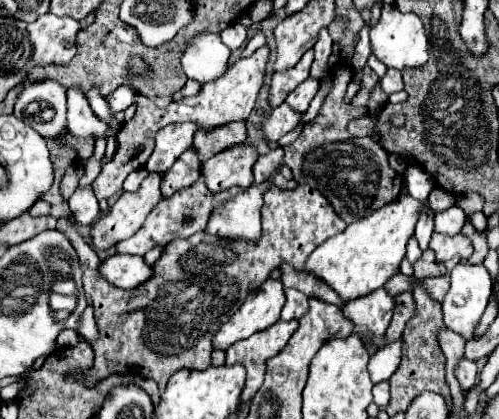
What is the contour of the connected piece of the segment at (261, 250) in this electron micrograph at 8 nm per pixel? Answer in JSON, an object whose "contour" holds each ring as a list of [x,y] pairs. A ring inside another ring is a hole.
{"contour":[[[307,184],[297,186],[295,190],[281,190],[277,186],[271,186],[265,192],[265,204],[261,208],[263,214],[263,236],[257,244],[245,242],[245,240],[223,240],[211,234],[193,234],[189,238],[177,238],[169,246],[165,246],[161,258],[153,266],[153,274],[149,280],[145,280],[141,286],[133,290],[121,290],[105,278],[99,276],[97,268],[101,264],[101,258],[97,256],[95,248],[85,242],[85,238],[77,232],[77,226],[73,224],[71,216],[61,216],[57,220],[57,230],[61,230],[69,242],[73,244],[79,264],[83,270],[83,286],[87,296],[91,298],[95,320],[99,326],[99,342],[91,342],[95,350],[95,364],[89,370],[85,382],[93,384],[97,380],[103,380],[111,374],[127,374],[127,370],[151,378],[159,384],[159,390],[163,392],[167,386],[167,380],[171,374],[179,368],[195,368],[205,370],[211,366],[211,340],[213,334],[219,330],[221,324],[225,324],[235,310],[243,304],[249,290],[257,290],[267,278],[273,268],[277,268],[281,262],[293,264],[297,270],[305,268],[307,256],[327,238],[339,234],[345,230],[345,222],[335,214],[333,206],[327,202],[325,196],[321,196],[317,190],[309,188]]]}

